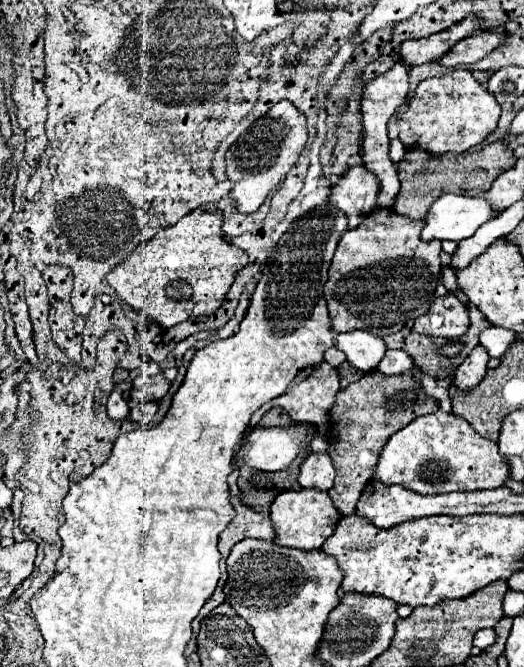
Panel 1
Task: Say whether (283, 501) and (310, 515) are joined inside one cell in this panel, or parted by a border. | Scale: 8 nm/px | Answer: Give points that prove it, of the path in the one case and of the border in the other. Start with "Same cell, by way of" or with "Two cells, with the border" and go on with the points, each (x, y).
Same cell, by way of (291, 515)

